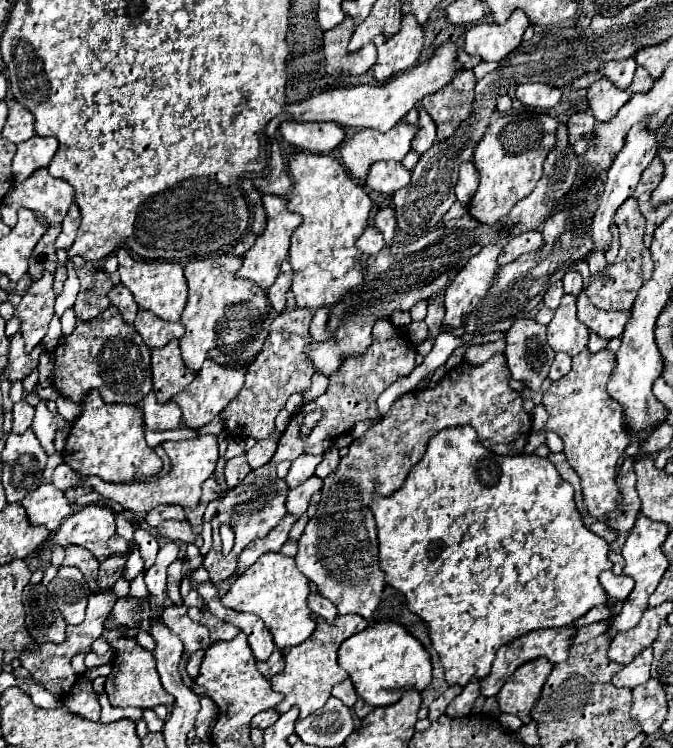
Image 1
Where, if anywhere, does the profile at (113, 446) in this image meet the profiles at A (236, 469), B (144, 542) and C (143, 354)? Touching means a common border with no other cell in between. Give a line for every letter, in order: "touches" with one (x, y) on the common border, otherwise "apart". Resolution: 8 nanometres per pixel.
A: apart
B: apart
C: touches (104, 400)

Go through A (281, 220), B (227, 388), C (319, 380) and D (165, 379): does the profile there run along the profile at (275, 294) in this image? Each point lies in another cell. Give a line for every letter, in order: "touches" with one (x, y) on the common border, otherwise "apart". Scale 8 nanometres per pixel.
A: touches (278, 274)
B: apart
C: apart
D: apart

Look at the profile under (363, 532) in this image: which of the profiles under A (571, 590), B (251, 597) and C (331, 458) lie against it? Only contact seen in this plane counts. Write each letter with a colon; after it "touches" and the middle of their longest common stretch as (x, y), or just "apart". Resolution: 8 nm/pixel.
A: touches (408, 475)
B: touches (300, 571)
C: touches (333, 470)

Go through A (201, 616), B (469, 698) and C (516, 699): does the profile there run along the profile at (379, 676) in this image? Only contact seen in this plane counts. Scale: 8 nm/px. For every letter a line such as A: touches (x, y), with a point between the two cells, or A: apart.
A: apart
B: apart
C: apart

